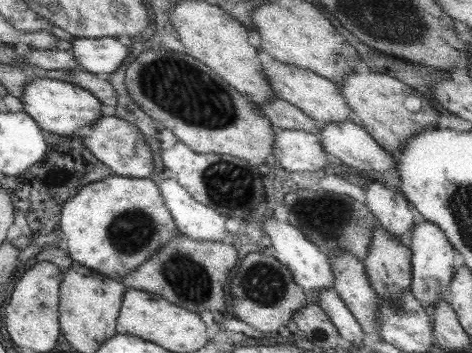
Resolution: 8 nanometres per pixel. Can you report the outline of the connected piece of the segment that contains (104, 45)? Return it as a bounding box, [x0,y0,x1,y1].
[71,38,130,77]

